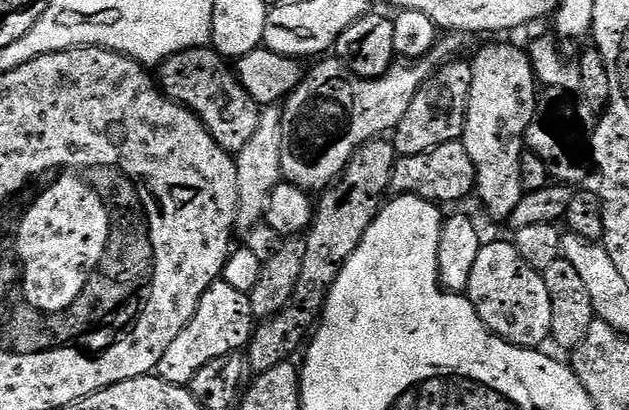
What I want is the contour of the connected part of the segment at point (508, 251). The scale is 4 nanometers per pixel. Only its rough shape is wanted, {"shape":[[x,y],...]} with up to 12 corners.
{"shape":[[487,240],[466,293],[521,349],[551,340],[546,278],[509,240]]}

